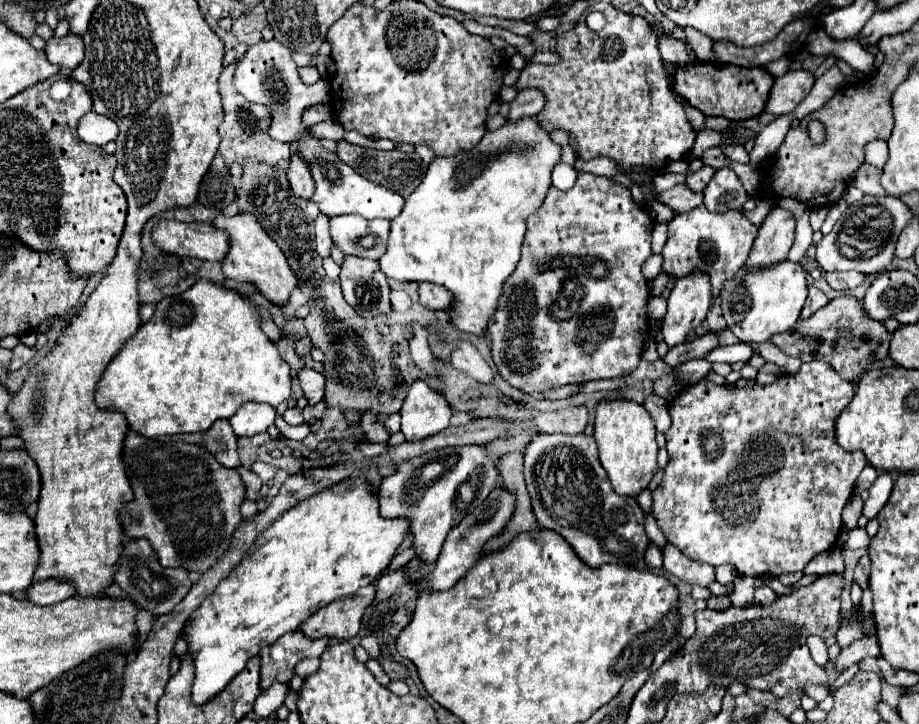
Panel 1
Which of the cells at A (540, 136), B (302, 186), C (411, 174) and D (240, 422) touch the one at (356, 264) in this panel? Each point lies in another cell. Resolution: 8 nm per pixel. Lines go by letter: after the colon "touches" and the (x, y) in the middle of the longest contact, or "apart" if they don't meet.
A: touches (380, 270)
B: apart
C: apart
D: apart

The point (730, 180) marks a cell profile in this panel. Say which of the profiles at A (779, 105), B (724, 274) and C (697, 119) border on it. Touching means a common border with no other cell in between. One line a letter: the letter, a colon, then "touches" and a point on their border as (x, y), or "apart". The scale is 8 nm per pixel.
A: apart
B: touches (718, 212)
C: apart

